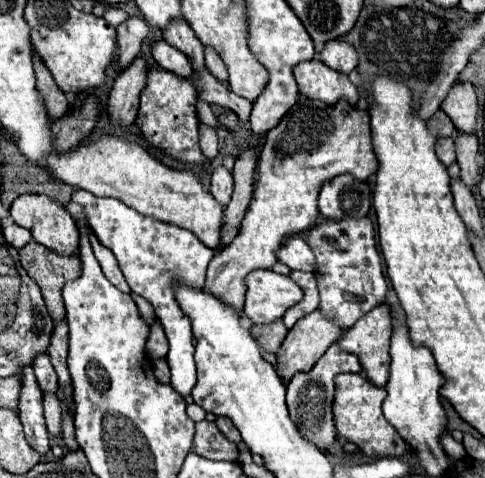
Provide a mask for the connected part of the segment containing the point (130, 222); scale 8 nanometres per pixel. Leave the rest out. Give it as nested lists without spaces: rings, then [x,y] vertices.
[[[76,190],[72,194],[72,202],[78,202],[84,208],[84,216],[100,244],[112,250],[118,260],[118,266],[132,288],[134,294],[146,298],[154,310],[156,318],[162,322],[164,332],[170,342],[170,352],[166,356],[172,370],[172,388],[182,396],[188,396],[196,384],[196,364],[194,364],[194,342],[192,342],[192,326],[190,318],[182,312],[174,296],[174,284],[188,284],[192,288],[202,288],[206,278],[206,268],[216,254],[214,250],[200,244],[200,240],[174,224],[154,220],[128,208],[120,200],[112,198],[96,198],[86,190]]]

